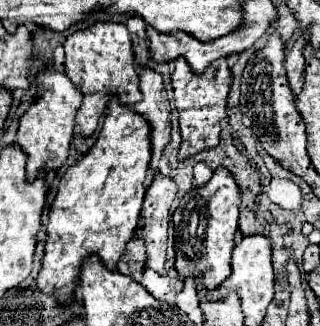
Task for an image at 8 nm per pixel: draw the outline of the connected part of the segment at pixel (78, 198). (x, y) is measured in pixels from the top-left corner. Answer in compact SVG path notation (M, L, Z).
M115 94L109 96L105 120L93 148L89 148L81 160L71 164L59 180L59 190L49 210L49 238L45 242L43 266L37 276L39 290L55 294L61 304L71 302L79 278L79 266L83 258L93 252L101 256L107 268L115 270L121 254L125 252L125 244L137 228L147 190L145 182L149 176L149 160L151 126L143 116L121 104Z

